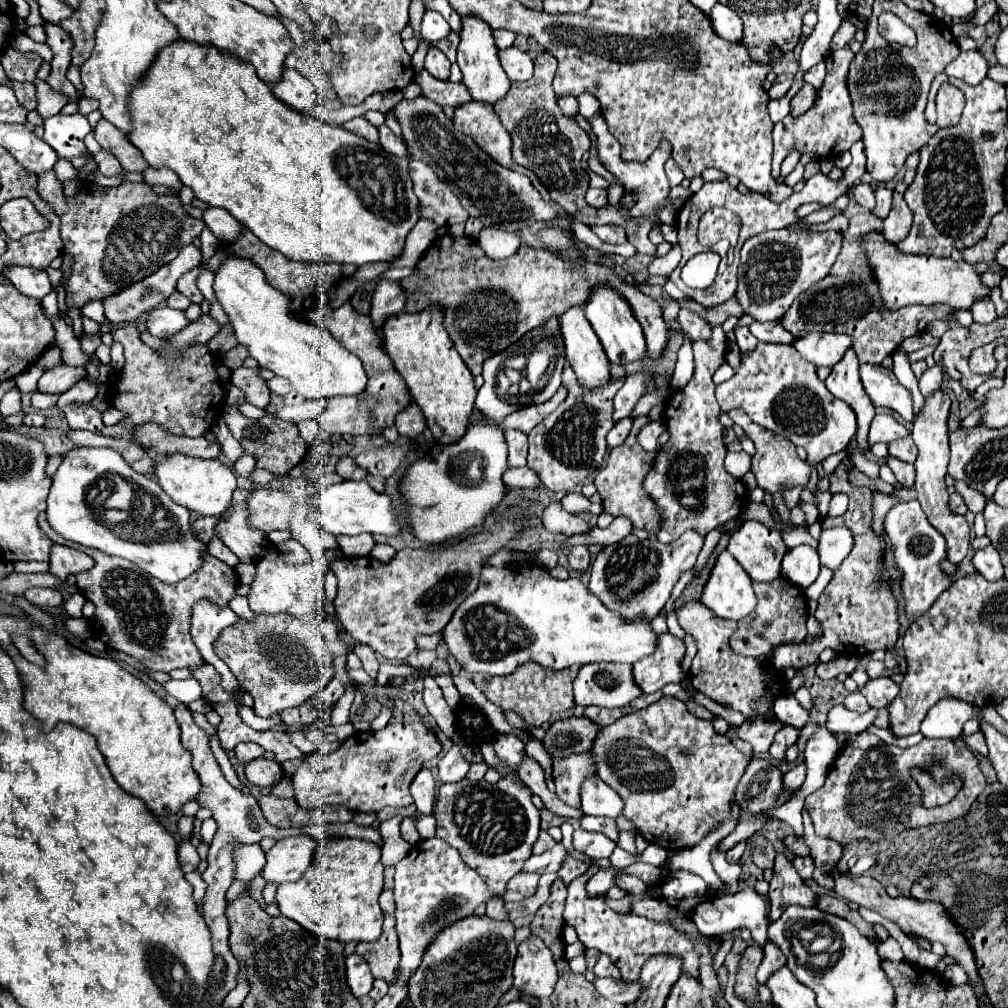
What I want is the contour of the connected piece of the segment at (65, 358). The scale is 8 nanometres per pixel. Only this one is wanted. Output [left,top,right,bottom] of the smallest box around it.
[50,315,92,365]

